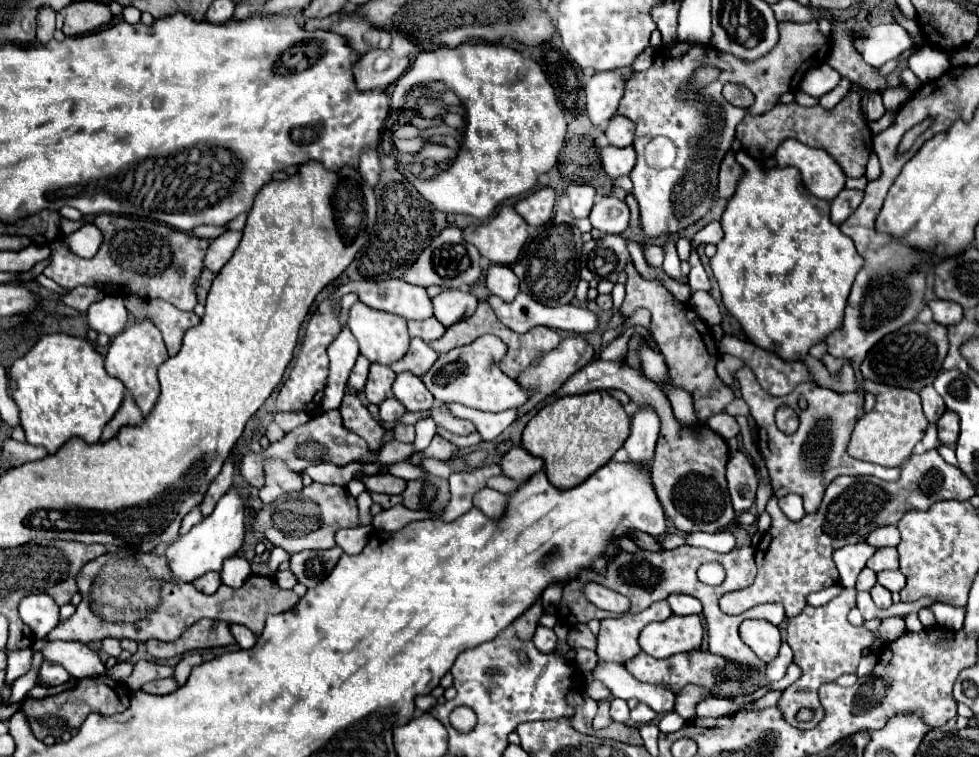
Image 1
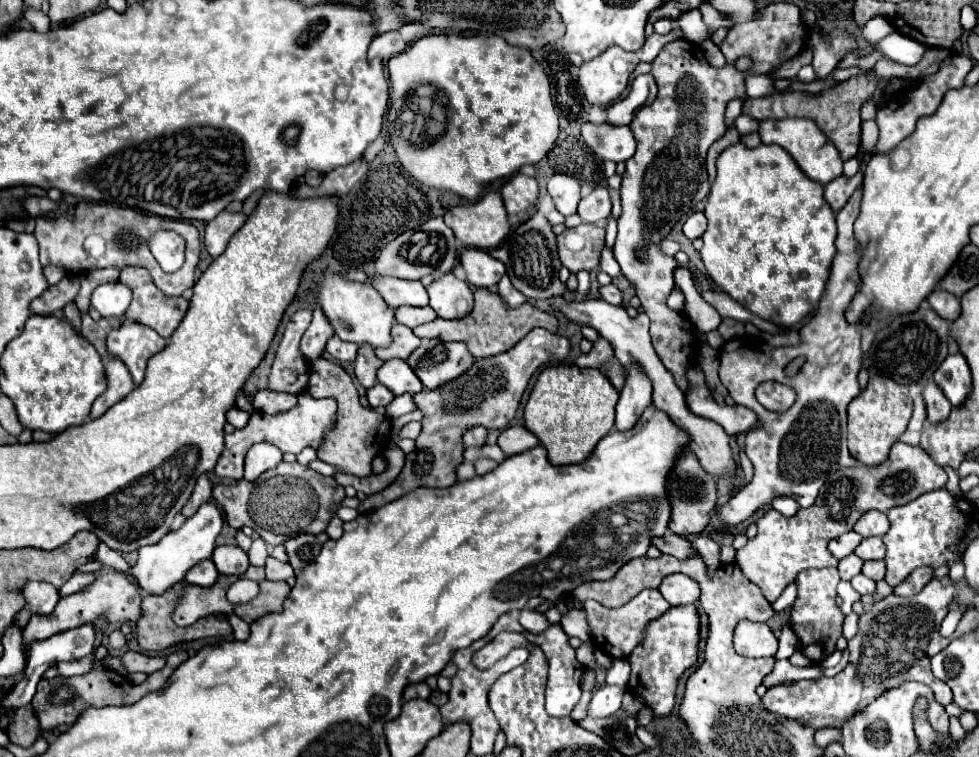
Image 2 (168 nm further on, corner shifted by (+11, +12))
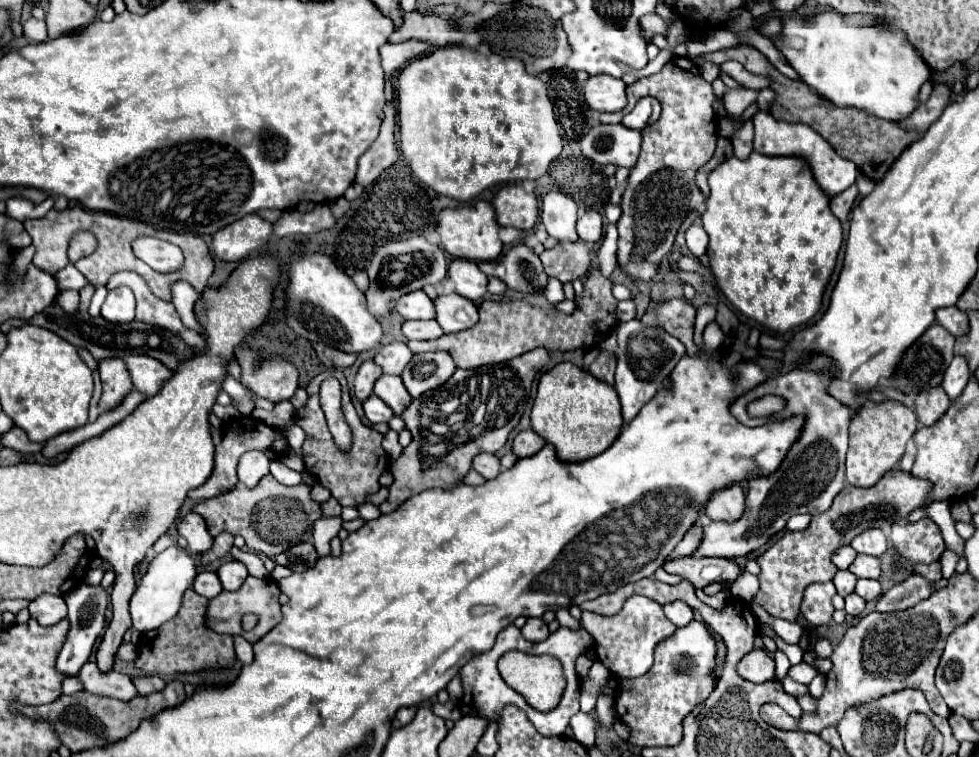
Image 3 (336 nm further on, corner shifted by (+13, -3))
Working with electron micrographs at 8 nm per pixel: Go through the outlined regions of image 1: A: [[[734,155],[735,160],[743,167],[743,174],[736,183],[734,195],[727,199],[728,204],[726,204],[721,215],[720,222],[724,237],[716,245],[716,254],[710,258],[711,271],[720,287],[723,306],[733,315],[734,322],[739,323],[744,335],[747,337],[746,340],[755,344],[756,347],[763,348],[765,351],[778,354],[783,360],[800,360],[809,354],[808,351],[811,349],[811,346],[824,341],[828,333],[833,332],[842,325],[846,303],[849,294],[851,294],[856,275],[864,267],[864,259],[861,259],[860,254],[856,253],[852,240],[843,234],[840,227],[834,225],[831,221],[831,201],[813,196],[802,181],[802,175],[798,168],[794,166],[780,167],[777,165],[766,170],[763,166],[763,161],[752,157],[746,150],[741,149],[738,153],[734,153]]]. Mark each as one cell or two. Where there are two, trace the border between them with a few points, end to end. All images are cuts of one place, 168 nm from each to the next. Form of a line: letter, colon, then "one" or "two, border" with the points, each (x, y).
A: one

